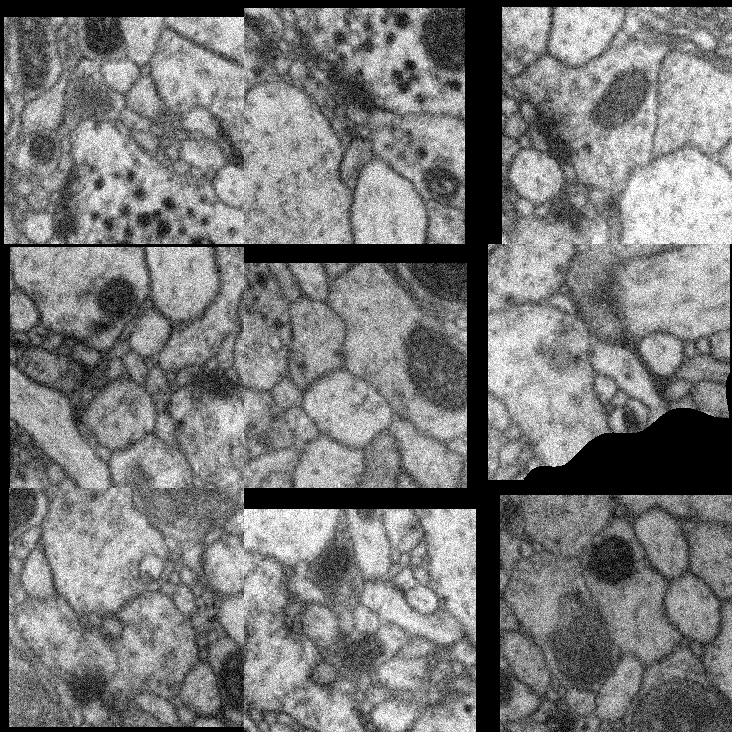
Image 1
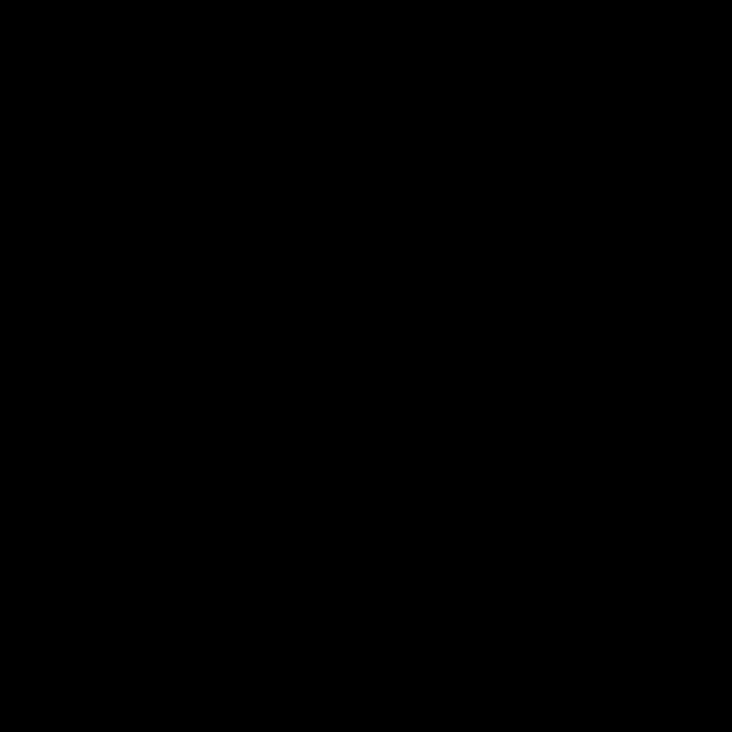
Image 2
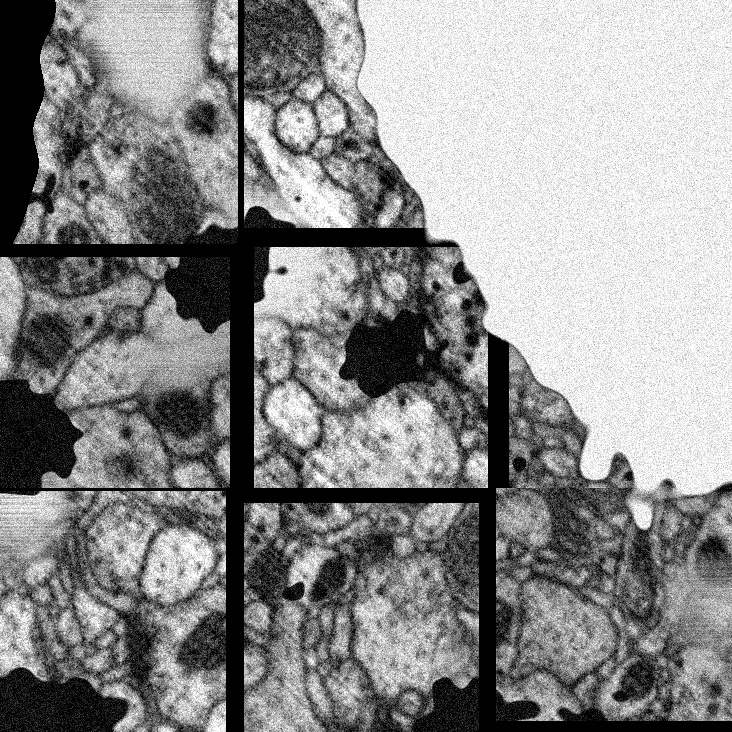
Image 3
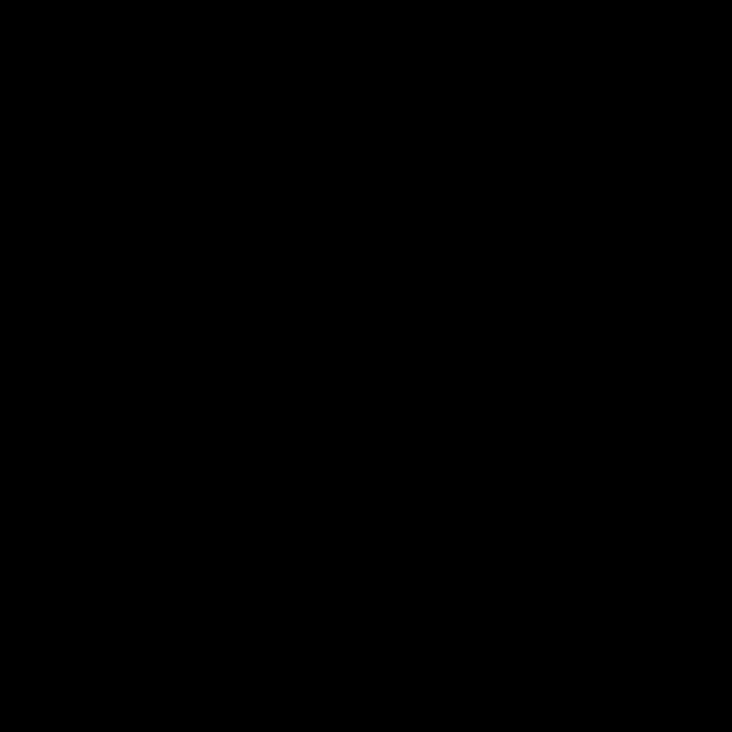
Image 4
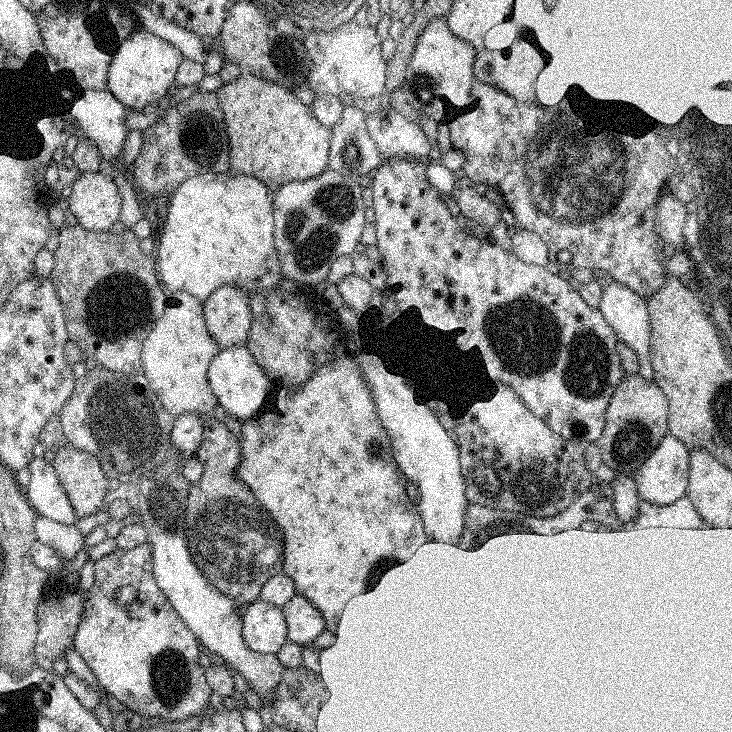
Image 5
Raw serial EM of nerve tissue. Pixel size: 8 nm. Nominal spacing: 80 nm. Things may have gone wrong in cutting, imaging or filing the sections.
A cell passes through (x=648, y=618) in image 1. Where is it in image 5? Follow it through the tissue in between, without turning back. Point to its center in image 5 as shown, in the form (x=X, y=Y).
(x=179, y=353)

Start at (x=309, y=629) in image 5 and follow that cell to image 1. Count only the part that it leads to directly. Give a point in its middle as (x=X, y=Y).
(x=24, y=315)

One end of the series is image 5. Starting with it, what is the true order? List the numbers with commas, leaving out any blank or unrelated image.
5, 3, 1

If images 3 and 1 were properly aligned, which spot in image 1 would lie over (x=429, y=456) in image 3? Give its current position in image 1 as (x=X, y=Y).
(x=307, y=147)

